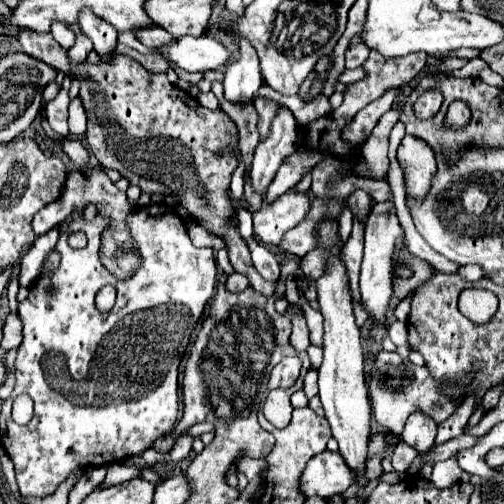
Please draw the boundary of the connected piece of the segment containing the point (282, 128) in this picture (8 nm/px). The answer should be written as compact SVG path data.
M282 108L280 116L272 122L270 136L256 146L252 170L250 170L250 182L256 194L266 192L266 188L272 184L282 160L296 152L296 148L302 144L302 134L298 132L298 124L290 110Z

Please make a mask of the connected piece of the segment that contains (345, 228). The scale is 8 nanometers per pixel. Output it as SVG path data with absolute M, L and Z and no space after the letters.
M347 208L343 210L339 220L339 238L342 243L345 243L352 231L353 214Z

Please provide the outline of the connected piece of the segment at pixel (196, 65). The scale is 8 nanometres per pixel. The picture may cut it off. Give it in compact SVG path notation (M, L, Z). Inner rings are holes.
M202 34L198 38L182 36L172 46L164 46L164 52L168 60L186 72L216 70L224 66L232 56L232 50L228 46L208 34Z

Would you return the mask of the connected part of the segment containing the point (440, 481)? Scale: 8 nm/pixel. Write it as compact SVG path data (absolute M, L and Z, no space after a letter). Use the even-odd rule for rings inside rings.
M452 456L452 458L448 458L448 460L444 460L444 462L438 462L438 464L434 466L434 470L432 470L430 476L430 482L432 482L436 488L448 488L448 486L452 486L452 484L456 484L456 482L460 480L462 472L464 472L464 470L460 468L456 456Z

